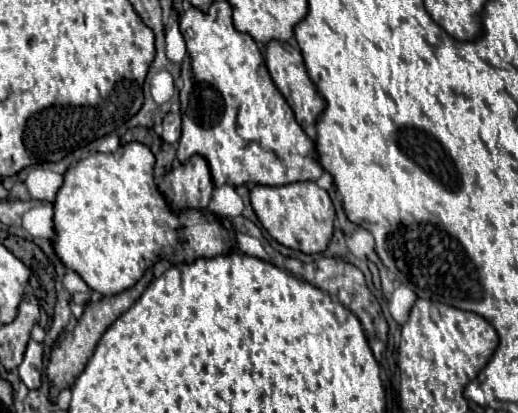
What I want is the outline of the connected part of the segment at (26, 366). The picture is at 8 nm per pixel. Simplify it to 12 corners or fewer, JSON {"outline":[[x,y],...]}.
{"outline":[[30,340],[18,366],[28,388],[42,382],[42,346]]}

